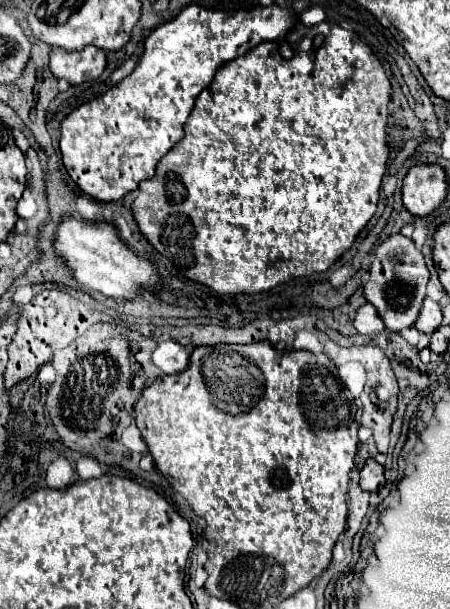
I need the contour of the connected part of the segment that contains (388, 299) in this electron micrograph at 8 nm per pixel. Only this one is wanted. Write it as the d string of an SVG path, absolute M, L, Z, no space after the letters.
M402 233L390 235L376 249L374 261L372 261L368 273L370 273L370 277L364 285L364 297L378 309L386 329L400 331L400 329L414 325L414 321L420 313L422 301L426 297L426 283L430 277L428 267L424 263L424 255L414 247L414 241L404 237Z

